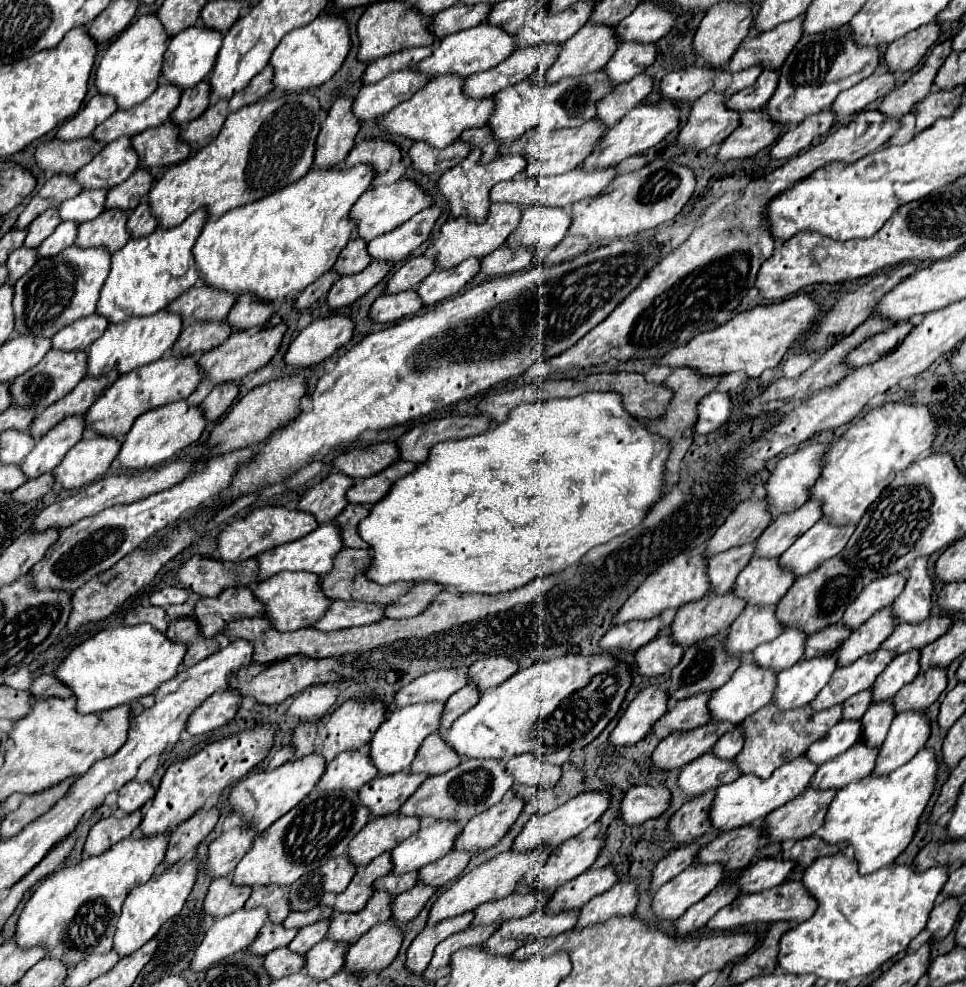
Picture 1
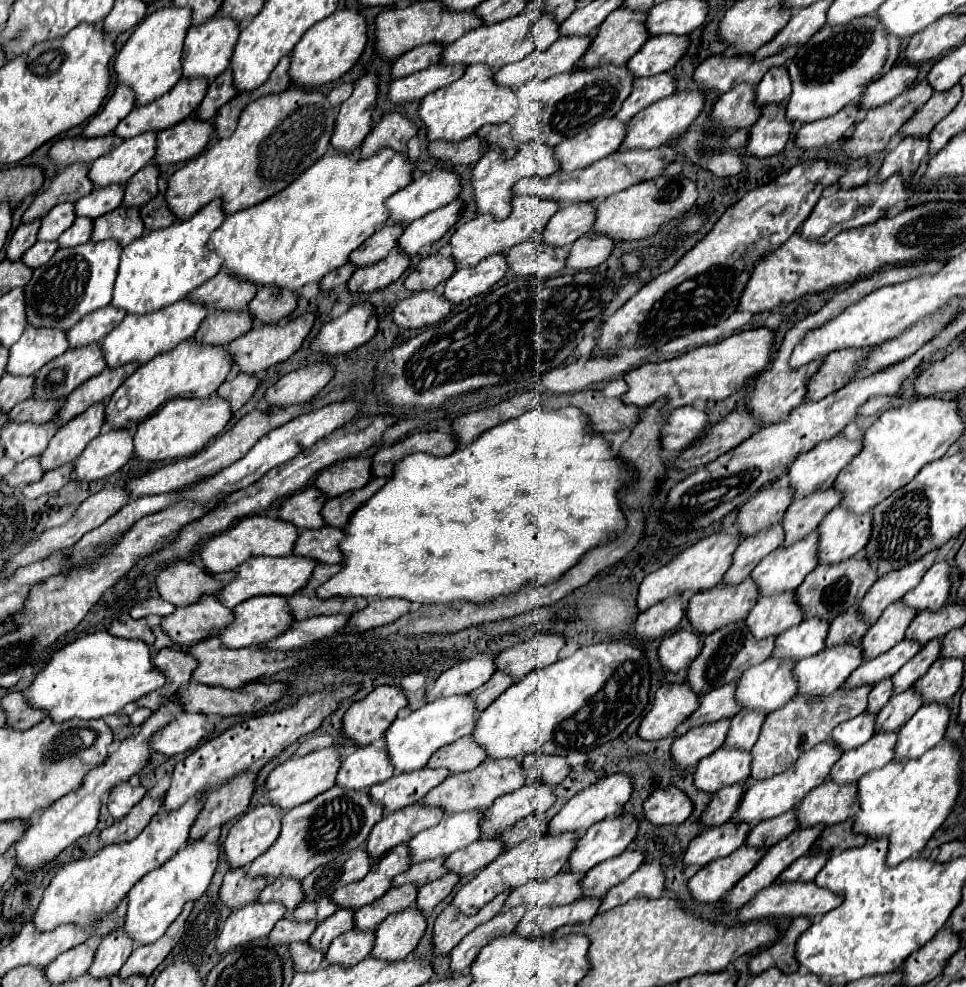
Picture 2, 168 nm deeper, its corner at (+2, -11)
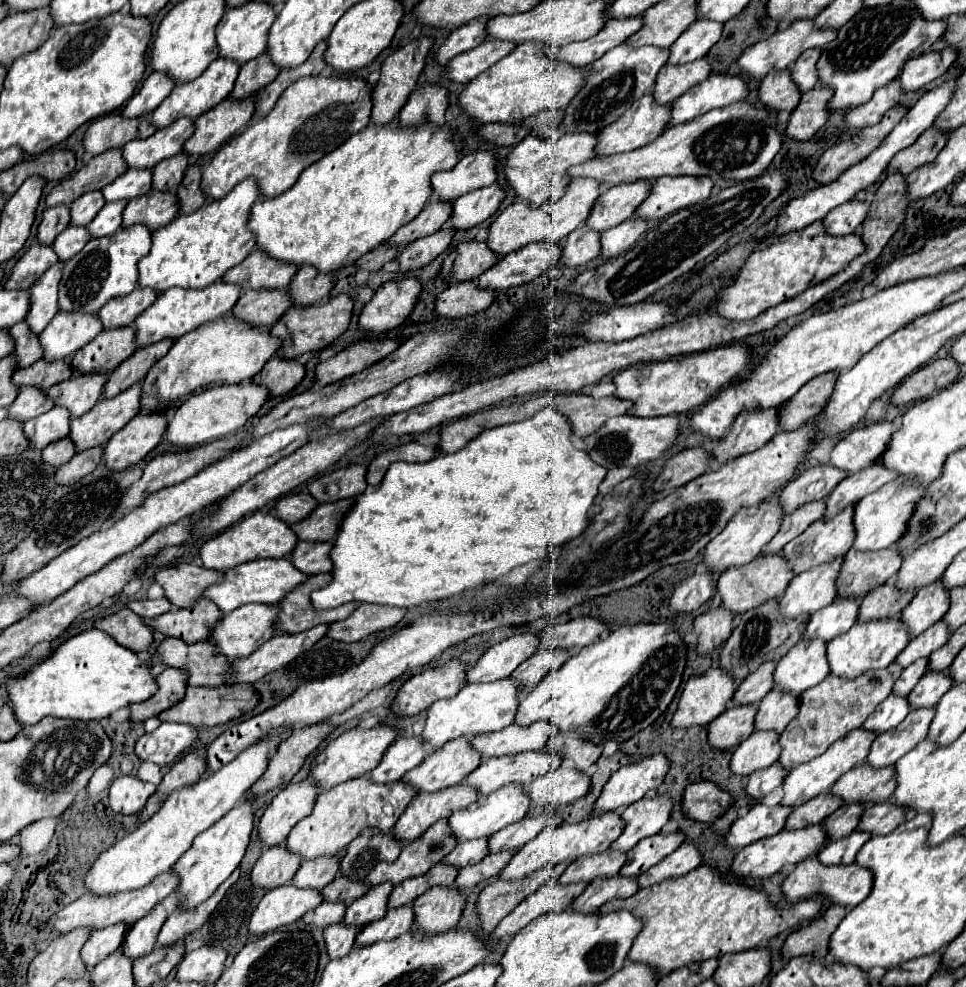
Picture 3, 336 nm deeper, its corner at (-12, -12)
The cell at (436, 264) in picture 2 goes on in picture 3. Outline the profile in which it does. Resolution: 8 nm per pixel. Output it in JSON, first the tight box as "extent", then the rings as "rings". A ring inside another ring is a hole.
{"extent":[450,241,500,281],"rings":[[[470,241],[458,245],[458,255],[454,259],[450,281],[472,281],[478,279],[484,271],[488,271],[500,259],[486,241]]]}

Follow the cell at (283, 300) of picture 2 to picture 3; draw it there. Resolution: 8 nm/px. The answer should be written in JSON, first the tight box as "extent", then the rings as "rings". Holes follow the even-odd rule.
{"extent":[288,265,332,305],"rings":[[[302,265],[288,291],[294,297],[294,305],[316,305],[328,297],[332,287],[330,273],[320,273],[314,265]]]}

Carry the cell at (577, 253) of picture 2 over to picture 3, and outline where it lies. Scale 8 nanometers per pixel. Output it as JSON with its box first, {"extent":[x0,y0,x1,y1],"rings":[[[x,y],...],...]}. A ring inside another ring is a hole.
{"extent":[602,219,648,257],"rings":[[[628,219],[622,225],[616,225],[610,231],[602,233],[602,257],[616,257],[622,251],[628,251],[634,241],[648,229],[644,219]]]}

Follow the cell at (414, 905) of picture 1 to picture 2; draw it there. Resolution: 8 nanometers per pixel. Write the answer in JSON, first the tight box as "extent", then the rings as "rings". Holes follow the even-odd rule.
{"extent":[416,874,460,914],"rings":[[[446,874],[440,880],[434,880],[432,884],[420,886],[418,888],[418,898],[416,898],[416,908],[420,912],[428,914],[438,902],[442,902],[452,892],[452,888],[458,884],[458,880],[460,878],[456,874]]]}

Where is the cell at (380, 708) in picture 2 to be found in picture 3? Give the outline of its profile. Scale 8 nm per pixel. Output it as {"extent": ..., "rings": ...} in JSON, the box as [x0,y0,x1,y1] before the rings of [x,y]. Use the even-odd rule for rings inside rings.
{"extent":[396,661,468,715],"rings":[[[446,661],[440,669],[426,669],[410,677],[398,691],[396,707],[402,715],[418,715],[434,701],[454,697],[466,685],[468,667],[460,661]]]}

